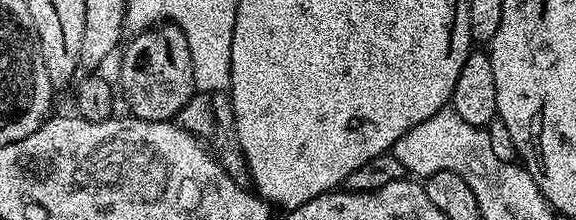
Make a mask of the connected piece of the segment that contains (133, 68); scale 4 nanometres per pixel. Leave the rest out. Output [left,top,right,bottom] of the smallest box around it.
[116,24,196,122]

